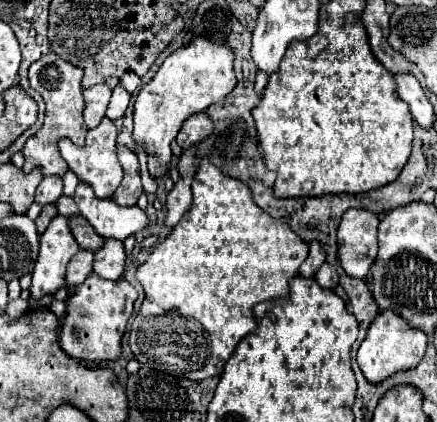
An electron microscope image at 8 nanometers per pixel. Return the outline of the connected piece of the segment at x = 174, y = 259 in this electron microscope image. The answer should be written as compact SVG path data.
M206 159L200 161L192 191L194 203L190 211L138 267L136 277L144 287L146 299L138 313L140 321L132 323L128 343L140 365L174 377L202 381L220 375L242 337L256 329L252 307L266 299L284 299L288 295L288 283L298 275L300 265L308 257L308 245L288 225L284 227L262 211L242 181L222 175L220 169Z

